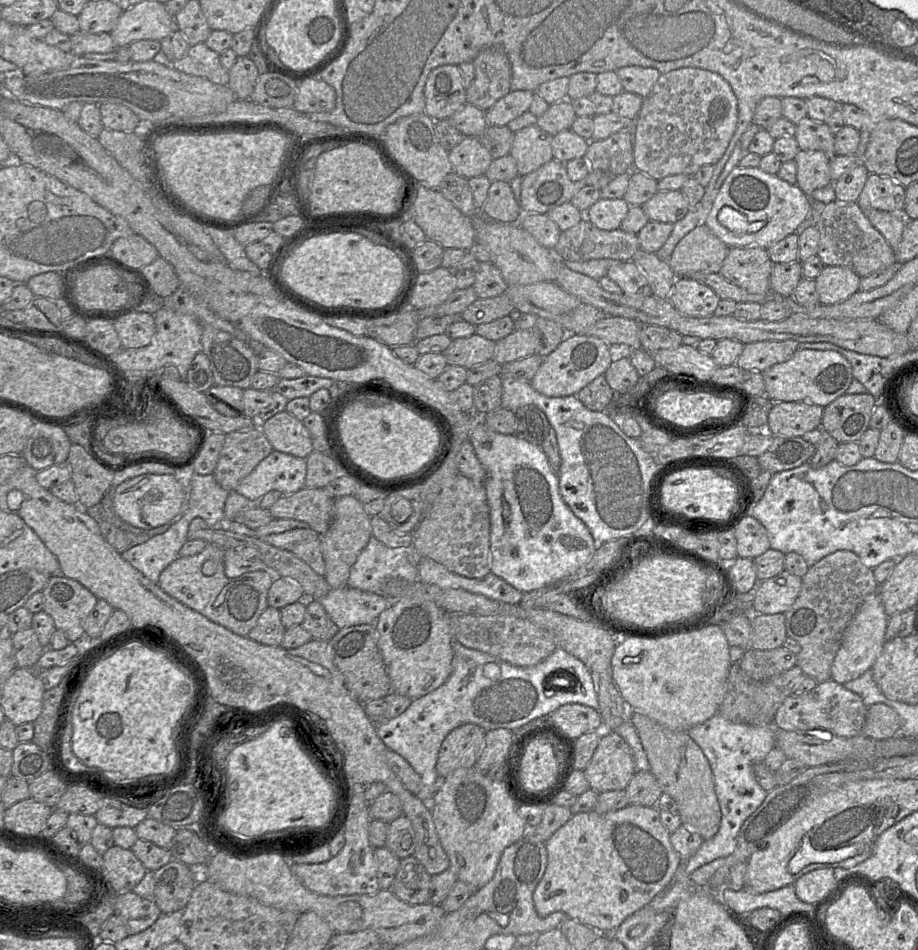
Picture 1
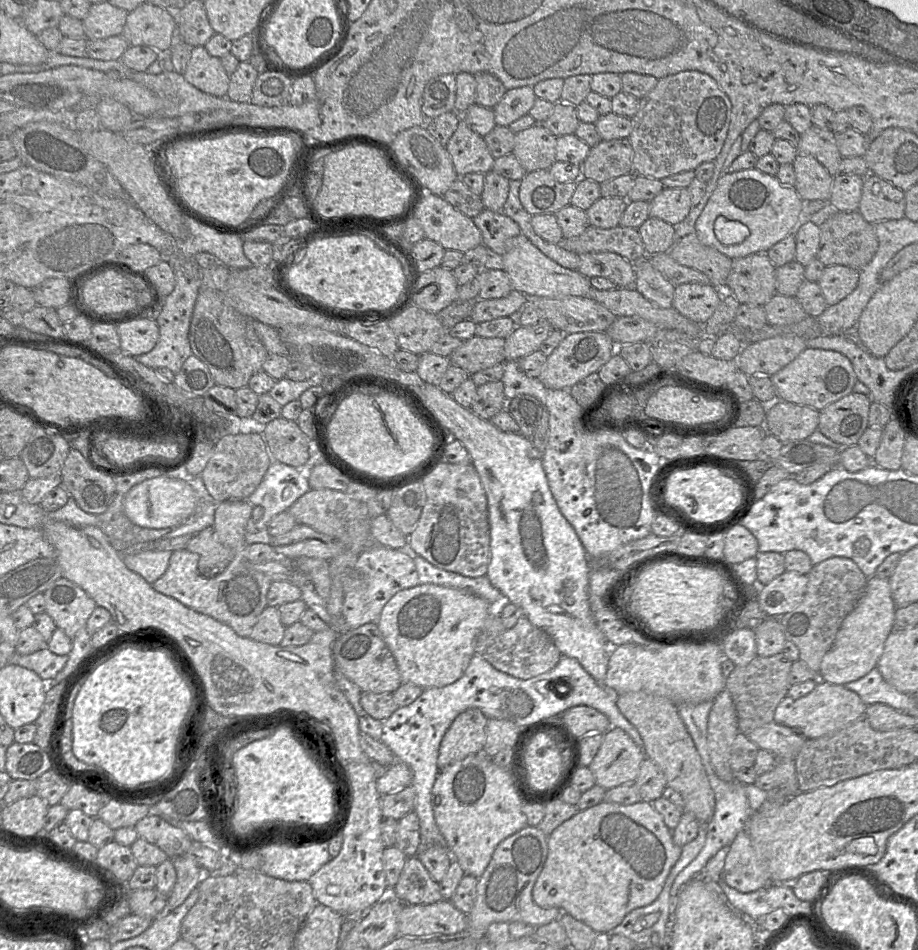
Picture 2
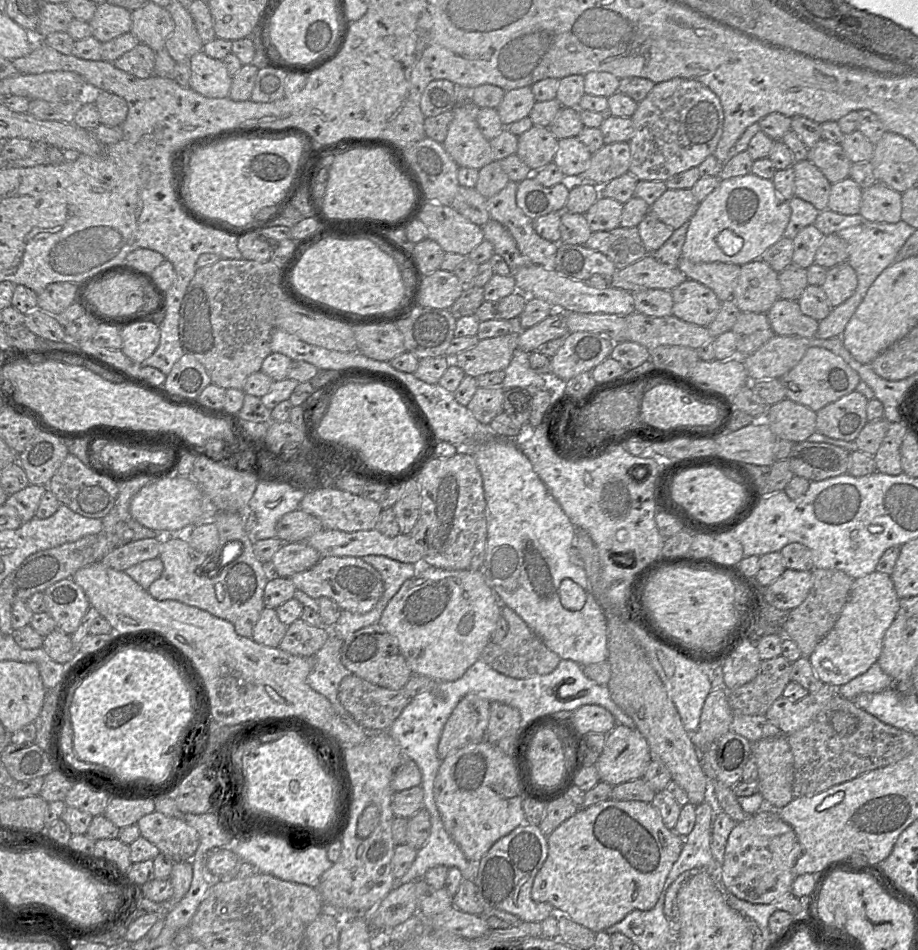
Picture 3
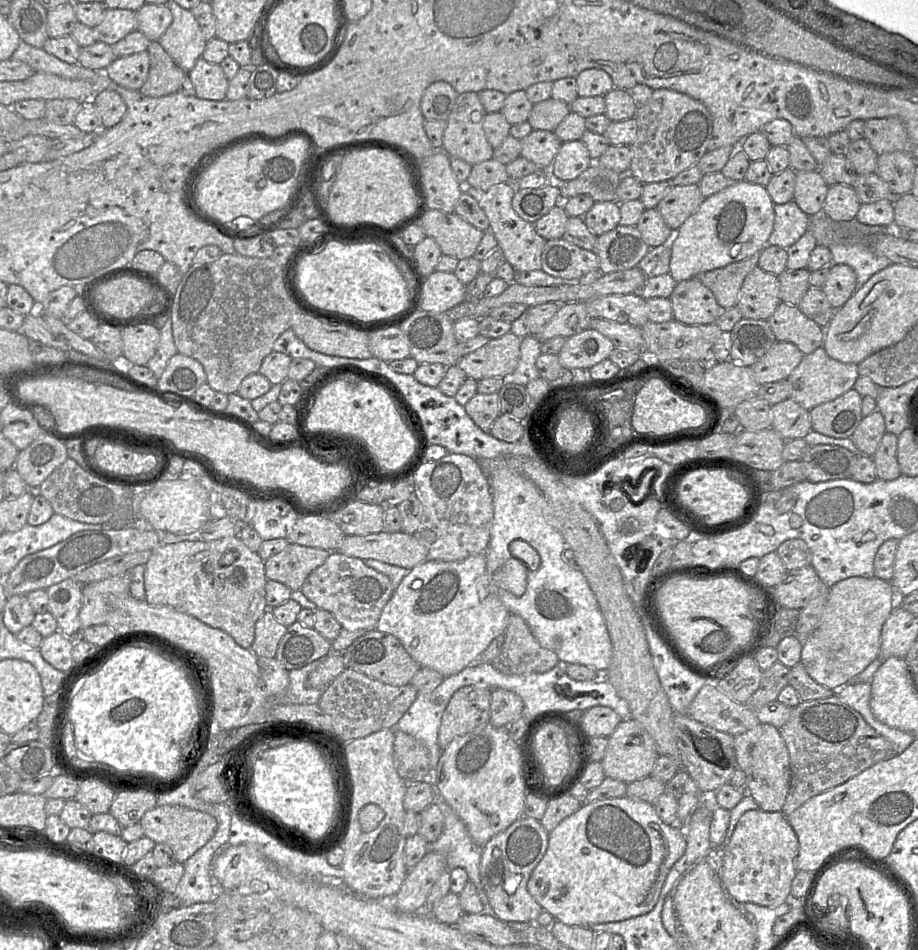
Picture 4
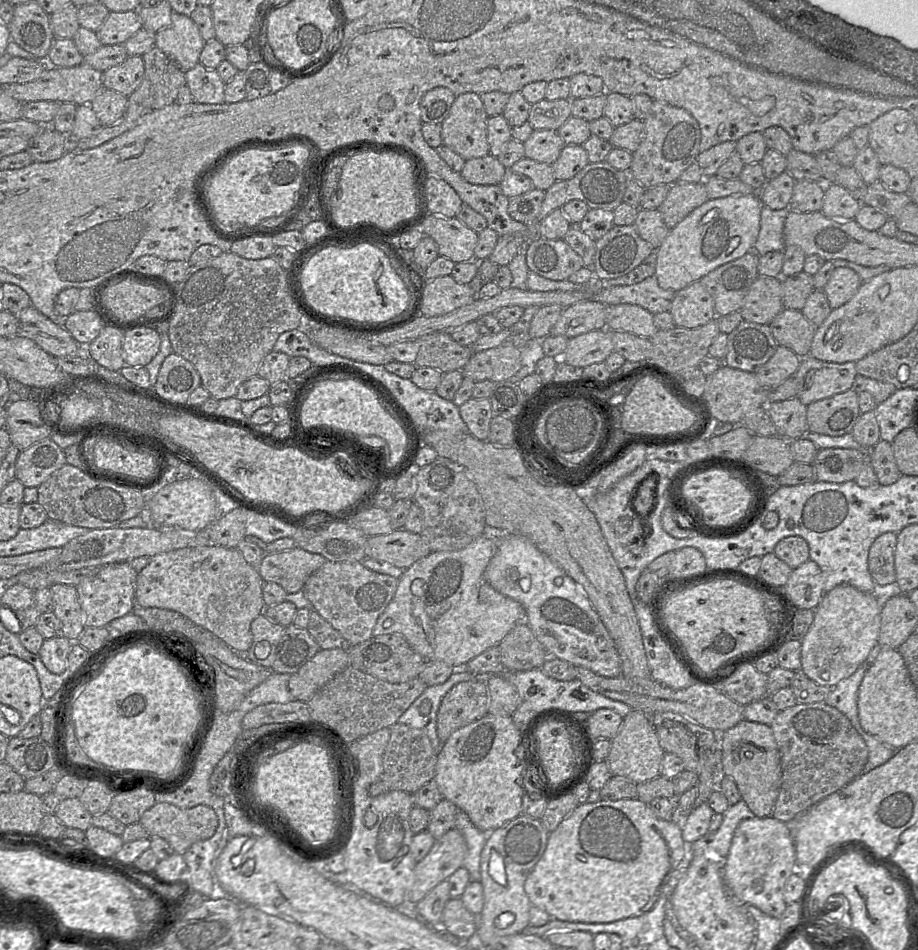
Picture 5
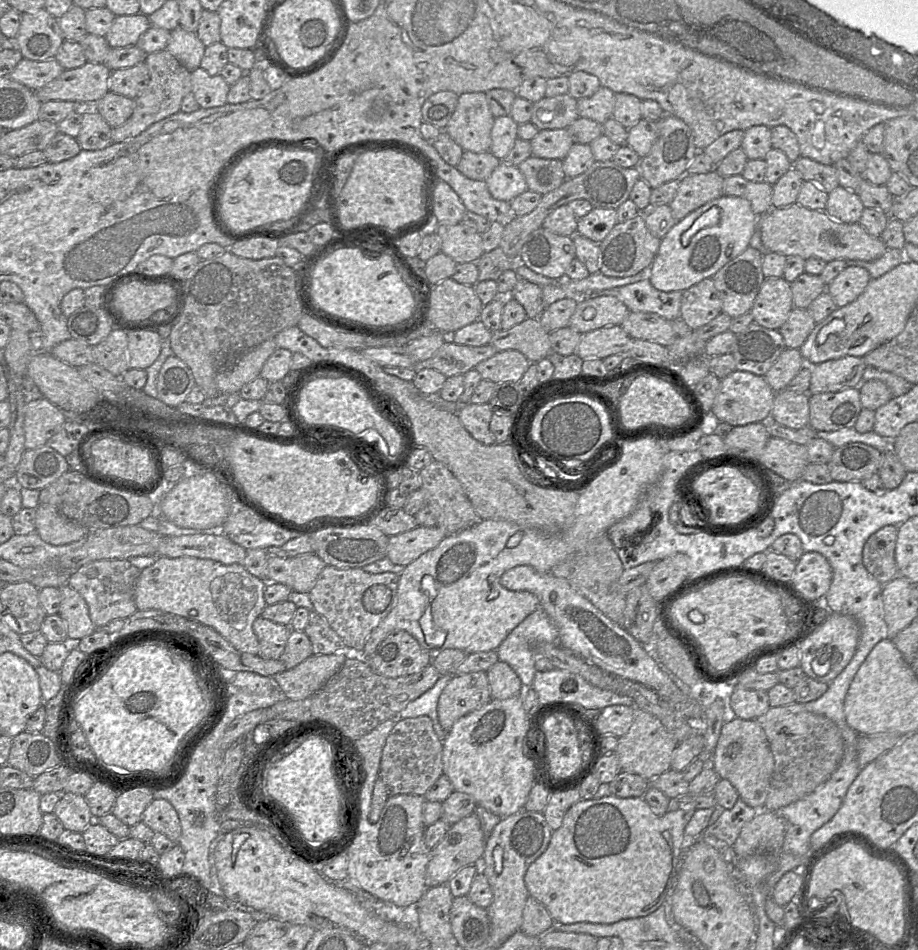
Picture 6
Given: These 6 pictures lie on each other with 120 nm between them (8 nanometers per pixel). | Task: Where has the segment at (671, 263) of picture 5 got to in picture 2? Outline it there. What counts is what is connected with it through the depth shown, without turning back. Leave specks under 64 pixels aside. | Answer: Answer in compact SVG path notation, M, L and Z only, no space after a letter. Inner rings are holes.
M756 168L728 172L718 181L715 191L696 220L694 233L703 245L715 248L732 260L766 253L789 234L795 235L795 229L802 221L801 207L802 200L795 188L784 186L776 176L765 174Z

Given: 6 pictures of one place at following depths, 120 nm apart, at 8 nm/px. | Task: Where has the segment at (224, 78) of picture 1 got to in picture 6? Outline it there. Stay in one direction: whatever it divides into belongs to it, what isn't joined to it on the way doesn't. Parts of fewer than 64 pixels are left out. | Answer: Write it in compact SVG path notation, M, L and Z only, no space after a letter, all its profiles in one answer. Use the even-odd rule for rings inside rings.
M198 67L191 72L191 92L199 107L211 108L227 103L230 85L220 74L210 75Z

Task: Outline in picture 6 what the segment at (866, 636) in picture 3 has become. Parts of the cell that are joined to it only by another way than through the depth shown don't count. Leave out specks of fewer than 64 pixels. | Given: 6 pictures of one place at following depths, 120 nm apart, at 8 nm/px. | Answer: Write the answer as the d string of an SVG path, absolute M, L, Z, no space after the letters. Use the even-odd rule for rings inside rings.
M830 613L825 621L806 632L799 640L800 668L806 676L830 684L849 664L859 641L859 626L848 615Z

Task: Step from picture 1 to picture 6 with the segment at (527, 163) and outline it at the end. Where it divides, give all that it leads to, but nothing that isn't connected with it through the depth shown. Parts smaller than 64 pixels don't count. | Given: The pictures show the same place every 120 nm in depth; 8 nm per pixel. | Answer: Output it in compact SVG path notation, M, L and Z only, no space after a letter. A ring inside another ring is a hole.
M566 128L540 130L529 142L532 156L558 160L563 160L573 145Z

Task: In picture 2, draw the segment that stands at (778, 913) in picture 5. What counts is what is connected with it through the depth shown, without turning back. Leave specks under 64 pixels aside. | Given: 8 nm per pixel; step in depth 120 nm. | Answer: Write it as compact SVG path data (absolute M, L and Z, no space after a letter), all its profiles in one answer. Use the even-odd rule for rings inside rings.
M741 831L737 834L734 841L729 846L729 852L725 859L725 865L722 872L722 880L731 888L741 892L741 893L749 893L759 890L770 884L780 884L780 883L770 883L770 873L768 872L764 863L762 863L752 846L751 839L746 834L745 831Z

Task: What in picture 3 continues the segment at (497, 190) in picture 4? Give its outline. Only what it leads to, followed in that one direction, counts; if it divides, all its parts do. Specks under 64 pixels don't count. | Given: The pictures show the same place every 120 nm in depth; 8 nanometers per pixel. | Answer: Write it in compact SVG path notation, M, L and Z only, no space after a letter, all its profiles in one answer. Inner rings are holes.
M509 181L501 191L487 199L489 217L510 232L521 254L530 262L554 268L558 243L544 239L536 232L534 220L516 203L517 188L518 183Z

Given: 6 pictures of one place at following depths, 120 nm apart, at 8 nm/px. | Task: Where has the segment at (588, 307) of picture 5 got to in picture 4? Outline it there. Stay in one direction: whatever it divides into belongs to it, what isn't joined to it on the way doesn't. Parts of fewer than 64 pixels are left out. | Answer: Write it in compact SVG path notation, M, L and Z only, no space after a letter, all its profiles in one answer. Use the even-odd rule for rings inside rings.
M585 302L561 304L553 318L535 336L541 343L557 336L568 338L590 328L591 321Z

